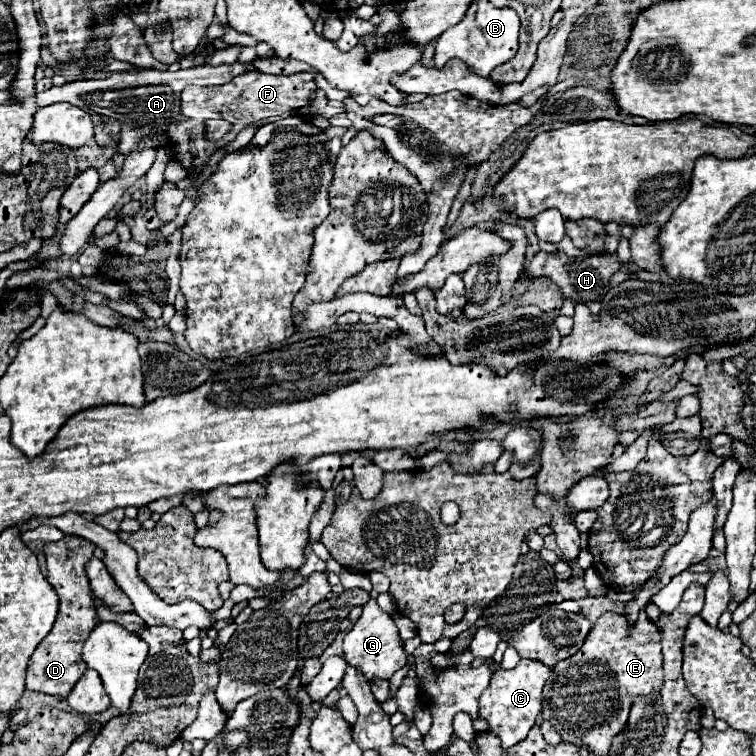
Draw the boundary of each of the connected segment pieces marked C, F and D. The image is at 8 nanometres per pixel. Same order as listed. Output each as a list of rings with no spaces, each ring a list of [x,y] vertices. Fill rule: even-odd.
[[[519,660],[519,664],[511,670],[499,668],[489,688],[479,698],[479,718],[489,722],[489,732],[499,736],[501,746],[507,750],[515,742],[521,742],[527,732],[535,726],[537,716],[541,714],[541,690],[551,676],[551,668],[537,660]]]
[[[245,72],[233,78],[231,82],[223,86],[189,86],[181,93],[181,114],[185,116],[183,122],[169,128],[169,142],[177,148],[177,160],[189,170],[197,172],[203,162],[221,146],[231,142],[239,130],[243,130],[249,124],[255,124],[263,118],[281,116],[287,110],[297,110],[307,104],[309,92],[315,90],[313,74],[311,72],[297,72],[291,76],[283,74],[263,74],[263,72]],[[211,116],[223,116],[231,122],[229,134],[223,136],[223,140],[211,142],[205,138],[205,122]],[[187,154],[187,156],[185,156]]]
[[[65,534],[57,542],[45,544],[45,558],[49,568],[47,580],[59,594],[61,606],[51,632],[41,640],[41,644],[37,646],[37,650],[29,660],[27,682],[25,682],[27,690],[65,698],[71,692],[71,688],[77,684],[77,680],[83,676],[83,672],[87,670],[87,664],[81,658],[81,648],[85,638],[99,624],[95,606],[93,606],[93,592],[89,588],[89,580],[85,574],[85,562],[93,556],[93,550],[95,550],[93,542],[85,538],[73,538],[69,534]]]

